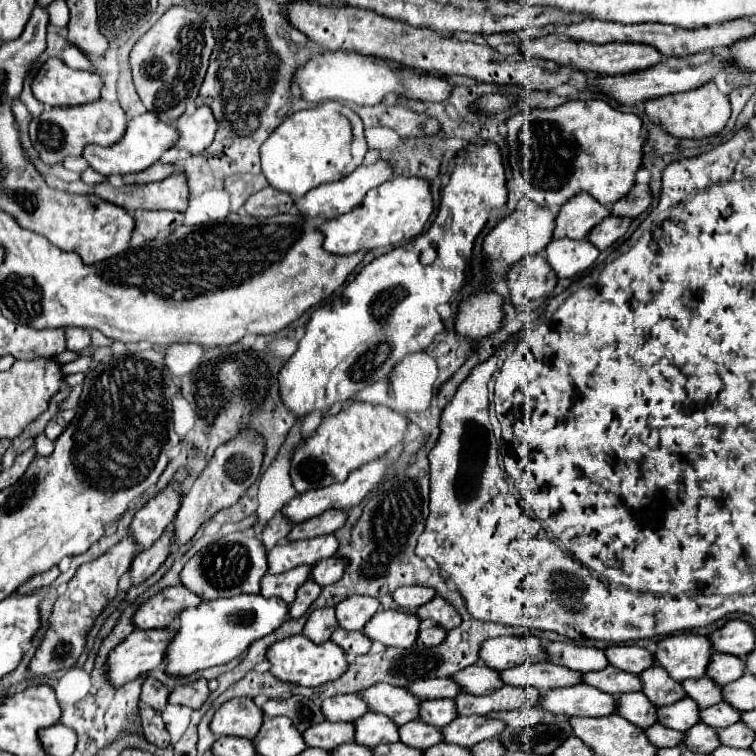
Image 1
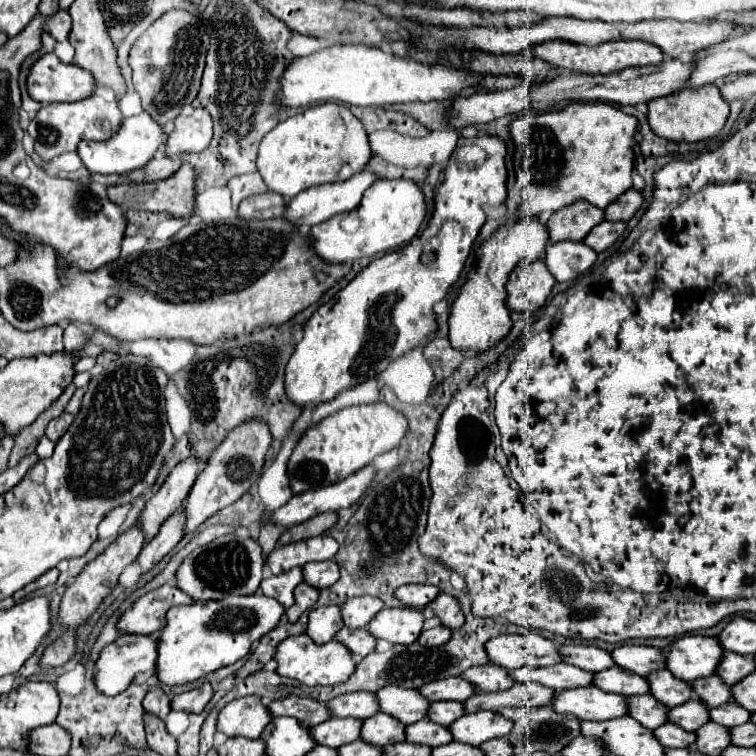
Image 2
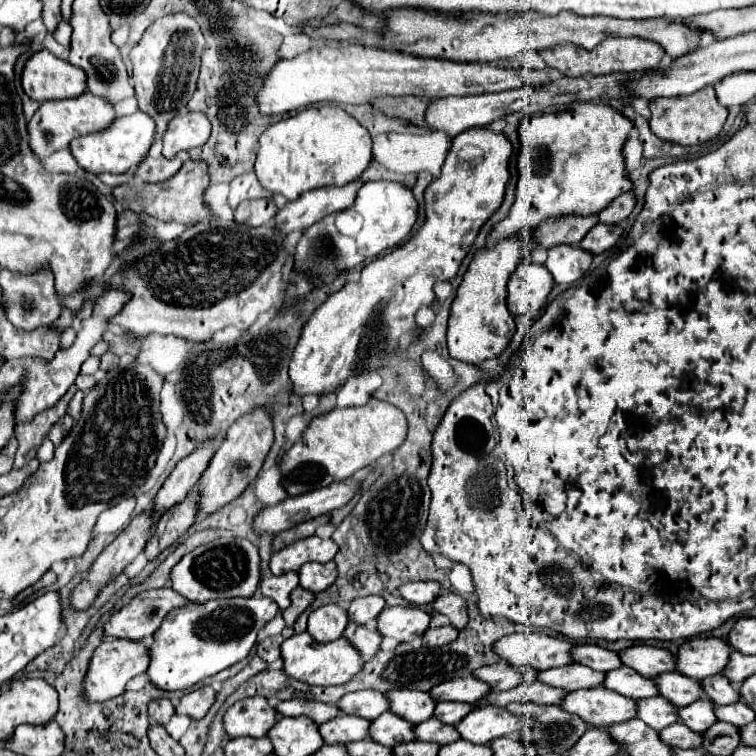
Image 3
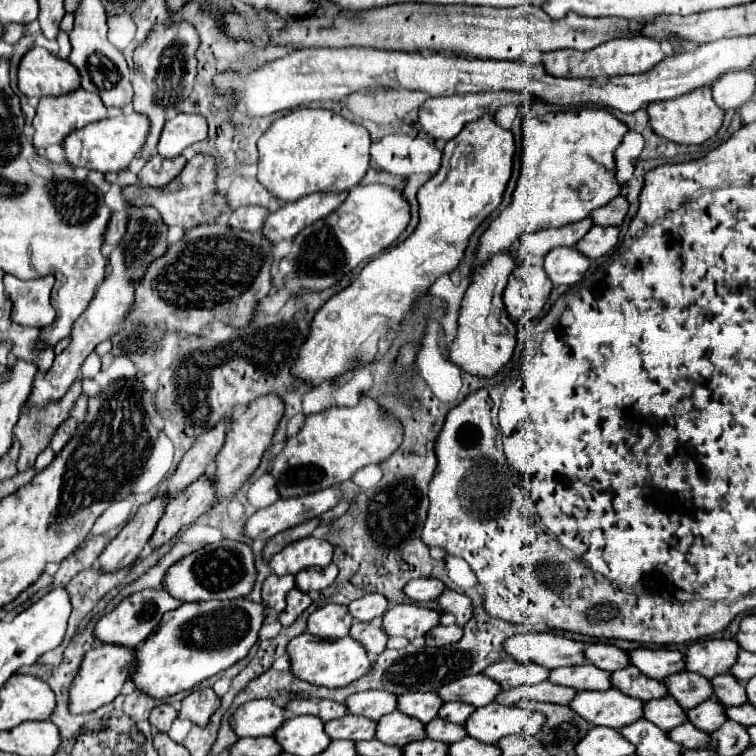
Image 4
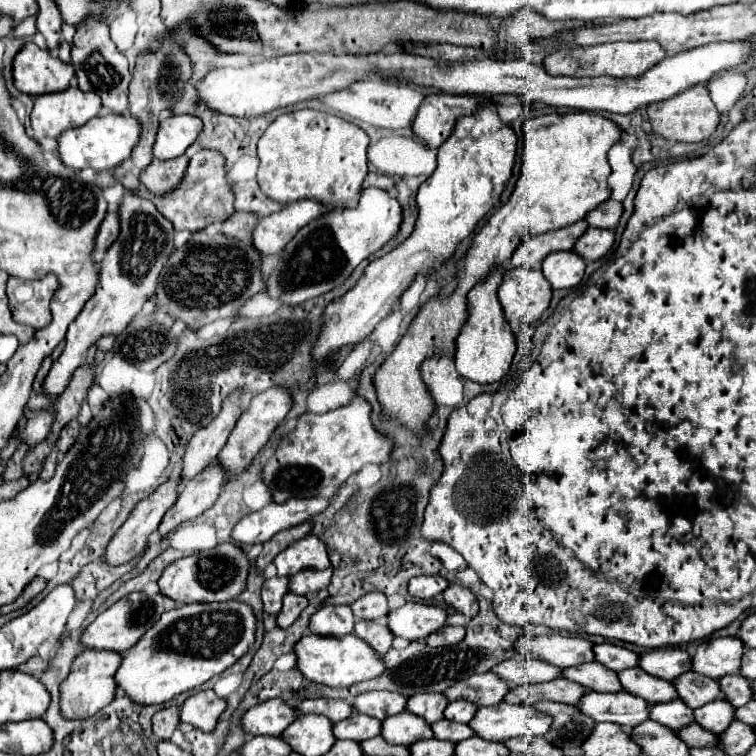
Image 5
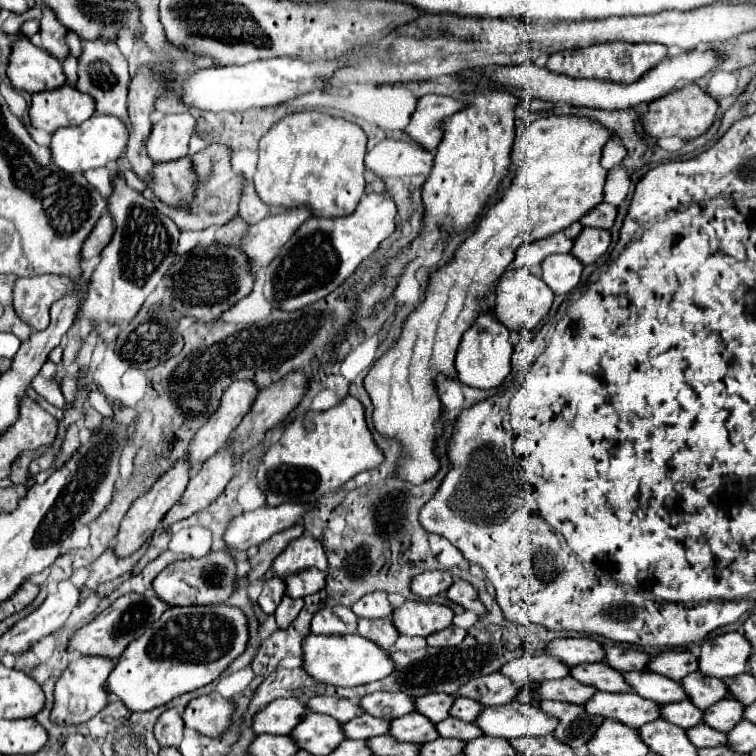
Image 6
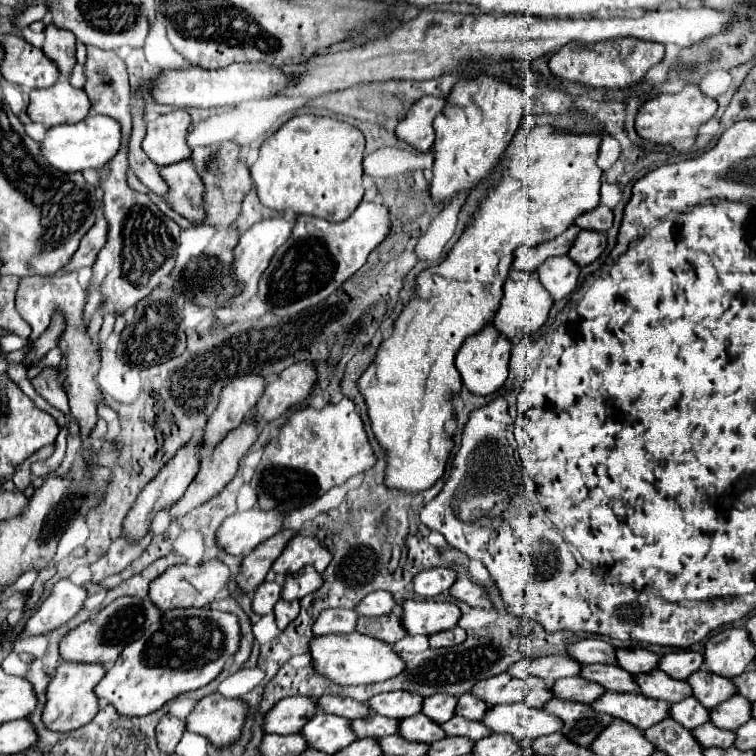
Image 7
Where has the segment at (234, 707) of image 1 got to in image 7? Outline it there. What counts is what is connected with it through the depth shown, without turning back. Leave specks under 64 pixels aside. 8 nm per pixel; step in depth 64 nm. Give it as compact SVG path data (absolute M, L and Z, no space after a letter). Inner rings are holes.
M306 696L284 698L278 702L270 714L266 714L264 730L270 734L294 734L300 732L306 720L318 712L318 702Z

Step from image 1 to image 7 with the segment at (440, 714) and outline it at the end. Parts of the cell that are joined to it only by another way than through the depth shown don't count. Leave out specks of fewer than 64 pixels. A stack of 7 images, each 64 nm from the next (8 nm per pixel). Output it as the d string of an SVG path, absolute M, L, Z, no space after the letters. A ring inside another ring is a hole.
M462 694L462 698L458 698L456 714L464 716L464 718L482 720L486 710L488 710L488 704L484 700L478 700L474 694Z

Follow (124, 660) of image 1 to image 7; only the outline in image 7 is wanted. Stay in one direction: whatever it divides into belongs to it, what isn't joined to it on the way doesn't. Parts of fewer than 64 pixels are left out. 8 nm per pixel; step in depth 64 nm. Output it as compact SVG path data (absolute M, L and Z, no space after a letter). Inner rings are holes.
M64 662L56 668L46 688L46 706L42 712L42 722L52 732L76 730L90 722L98 712L98 698L94 698L94 686L104 678L104 666L84 666L74 662Z

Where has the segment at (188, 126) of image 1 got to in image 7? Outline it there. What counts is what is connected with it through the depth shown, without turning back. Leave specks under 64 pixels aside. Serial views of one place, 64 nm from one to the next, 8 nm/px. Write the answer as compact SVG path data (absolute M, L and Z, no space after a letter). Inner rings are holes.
M174 110L170 114L158 116L152 122L146 122L142 150L160 168L190 158L192 150L186 144L188 126L190 116L186 110Z

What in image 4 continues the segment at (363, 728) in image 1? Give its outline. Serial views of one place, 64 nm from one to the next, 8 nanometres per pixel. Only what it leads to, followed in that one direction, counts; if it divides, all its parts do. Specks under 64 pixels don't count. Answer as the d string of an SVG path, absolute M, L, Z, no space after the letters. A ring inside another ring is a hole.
M394 712L394 714L388 714L386 718L378 720L376 738L382 740L384 744L406 746L414 740L424 740L426 738L426 728L416 718L406 716L402 712Z

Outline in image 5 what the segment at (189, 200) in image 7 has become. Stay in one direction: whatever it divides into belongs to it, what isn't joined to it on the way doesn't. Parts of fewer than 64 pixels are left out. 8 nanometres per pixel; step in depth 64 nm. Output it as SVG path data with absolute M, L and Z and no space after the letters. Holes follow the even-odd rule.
M180 156L174 160L152 160L152 164L140 174L140 182L152 194L170 194L184 180L188 166L188 156Z

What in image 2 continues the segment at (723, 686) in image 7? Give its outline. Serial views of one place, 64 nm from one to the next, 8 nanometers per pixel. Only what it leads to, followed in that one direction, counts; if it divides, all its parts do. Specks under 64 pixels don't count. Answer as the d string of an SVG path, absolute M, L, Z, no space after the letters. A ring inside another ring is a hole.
M656 670L646 678L650 682L650 694L662 702L664 706L680 706L682 702L688 702L692 698L692 686L680 678L674 678L670 670Z

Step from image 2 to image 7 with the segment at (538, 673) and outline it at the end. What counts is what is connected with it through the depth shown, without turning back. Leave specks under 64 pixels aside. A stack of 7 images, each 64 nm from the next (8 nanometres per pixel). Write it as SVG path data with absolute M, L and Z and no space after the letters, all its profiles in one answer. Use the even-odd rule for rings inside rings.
M584 666L582 670L582 678L586 680L592 680L592 682L598 682L600 686L606 686L606 690L612 690L614 688L638 688L638 682L634 680L634 674L622 670L622 666Z

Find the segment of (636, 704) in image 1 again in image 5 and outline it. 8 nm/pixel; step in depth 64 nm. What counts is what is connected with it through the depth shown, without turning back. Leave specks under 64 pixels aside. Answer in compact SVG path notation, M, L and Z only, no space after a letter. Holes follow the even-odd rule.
M678 698L678 700L666 702L666 704L664 702L654 704L650 710L650 718L672 728L672 730L682 730L684 726L694 722L694 710Z

